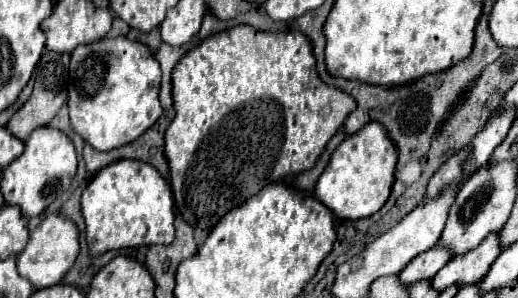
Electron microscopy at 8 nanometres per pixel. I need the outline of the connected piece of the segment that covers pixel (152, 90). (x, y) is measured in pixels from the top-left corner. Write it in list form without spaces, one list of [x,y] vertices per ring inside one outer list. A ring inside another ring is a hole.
[[[124,36],[102,38],[72,52],[68,112],[76,134],[96,150],[112,150],[142,136],[164,112],[160,104],[160,64],[150,48]]]

